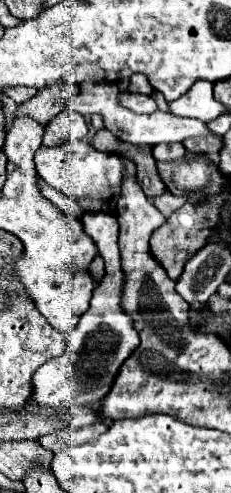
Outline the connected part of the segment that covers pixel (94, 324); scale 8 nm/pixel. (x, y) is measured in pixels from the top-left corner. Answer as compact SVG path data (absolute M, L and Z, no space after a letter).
M85 212L81 222L83 230L97 244L97 250L105 260L105 276L97 282L93 290L87 314L81 316L79 324L71 330L71 336L67 336L65 352L39 366L39 370L33 374L31 404L37 408L49 406L57 410L67 410L71 406L87 406L93 408L95 412L101 412L101 398L105 398L107 392L111 390L119 366L139 346L139 332L135 330L133 320L121 306L123 272L117 244L119 236L117 218L103 212Z

